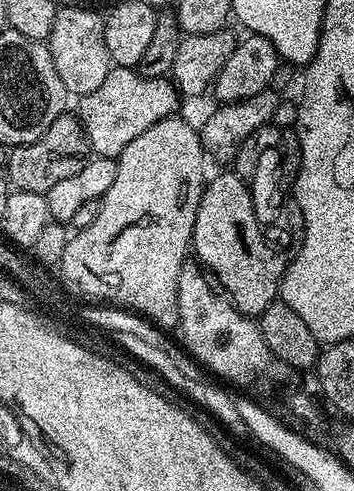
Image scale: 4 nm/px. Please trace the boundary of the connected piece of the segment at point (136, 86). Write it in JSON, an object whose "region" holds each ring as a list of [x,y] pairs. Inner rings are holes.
{"region":[[[114,67],[96,91],[81,94],[79,101],[82,102],[76,108],[76,116],[91,150],[97,156],[117,159],[136,135],[144,135],[152,123],[160,123],[160,119],[168,119],[179,112],[180,94],[173,80],[166,77],[142,77],[137,68]]]}

